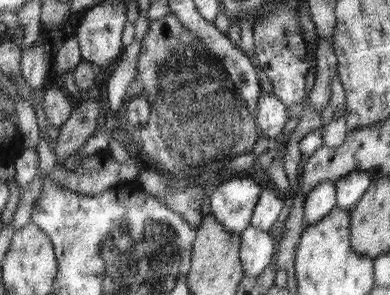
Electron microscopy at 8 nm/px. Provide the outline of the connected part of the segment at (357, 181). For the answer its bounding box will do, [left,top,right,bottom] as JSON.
[337,171,372,211]

